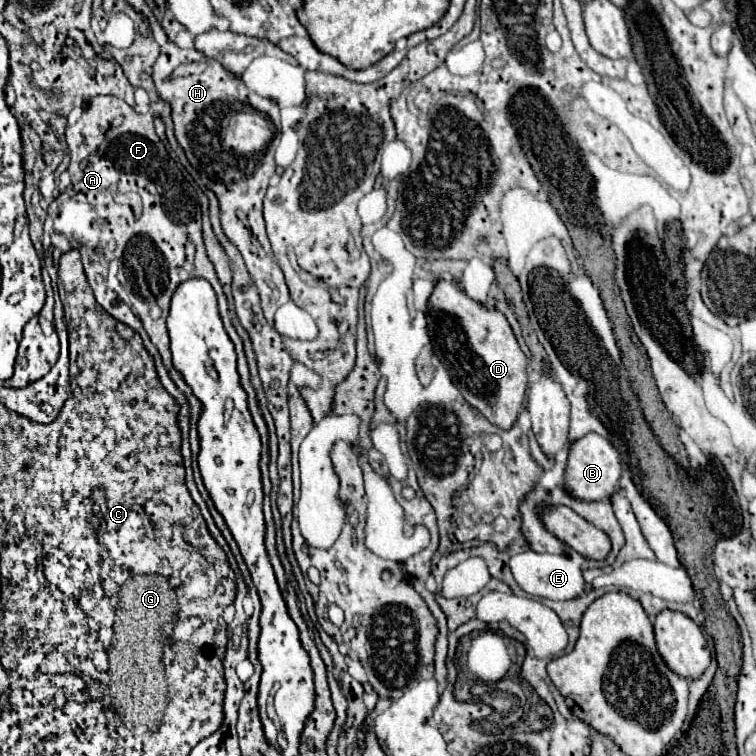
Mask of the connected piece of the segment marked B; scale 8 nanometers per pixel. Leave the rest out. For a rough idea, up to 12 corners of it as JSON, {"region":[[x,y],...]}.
{"region":[[588,433],[572,443],[564,479],[576,499],[616,491],[618,451]]}

